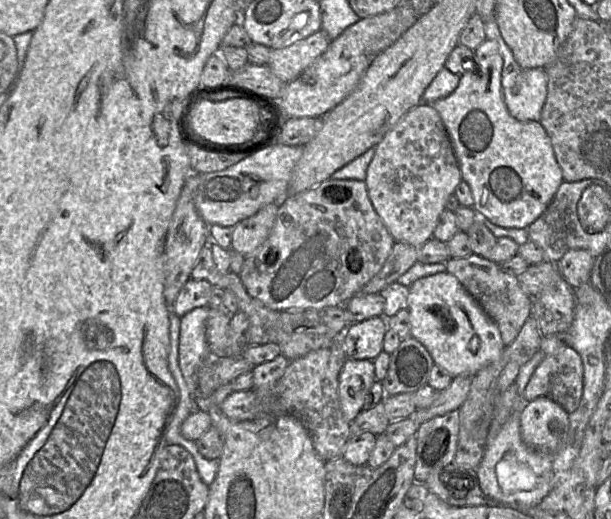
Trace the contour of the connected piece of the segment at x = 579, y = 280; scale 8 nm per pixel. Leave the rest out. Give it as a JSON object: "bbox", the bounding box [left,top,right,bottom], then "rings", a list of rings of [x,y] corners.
{"bbox":[556,249,595,289],"rings":[[[572,249],[556,263],[564,280],[574,289],[590,282],[595,257],[583,249]]]}

